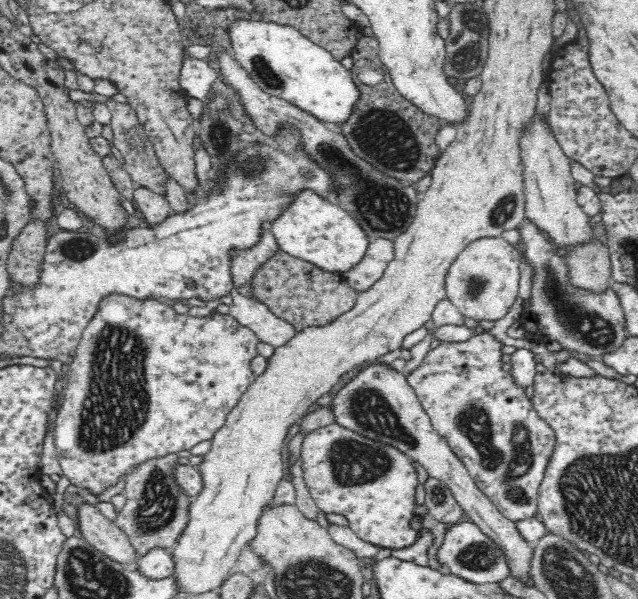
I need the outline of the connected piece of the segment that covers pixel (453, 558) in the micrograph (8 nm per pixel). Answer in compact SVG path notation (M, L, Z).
M460 522L447 529L437 549L437 561L443 570L469 583L497 583L508 575L503 552L473 522Z

